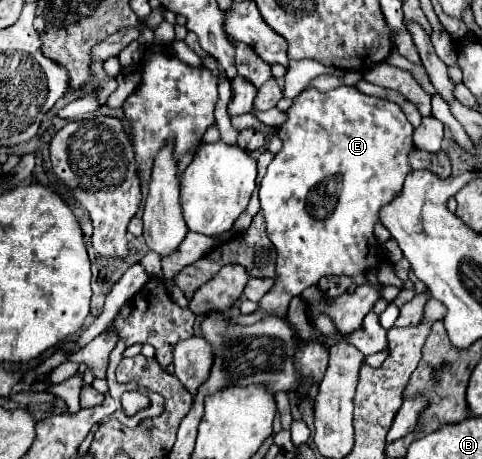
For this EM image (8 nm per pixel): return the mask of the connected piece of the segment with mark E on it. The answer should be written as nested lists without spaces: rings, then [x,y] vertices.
[[[339,86],[327,94],[313,88],[303,90],[291,110],[289,120],[279,128],[283,150],[269,164],[265,178],[259,186],[259,202],[267,222],[267,236],[277,250],[275,284],[259,300],[259,308],[267,314],[285,316],[289,302],[301,296],[305,288],[311,288],[323,276],[349,276],[355,286],[373,284],[381,286],[377,274],[377,248],[373,238],[373,224],[379,220],[379,208],[393,200],[401,192],[403,180],[409,174],[409,152],[413,146],[413,126],[405,118],[403,110],[385,98],[367,96],[353,86]]]

